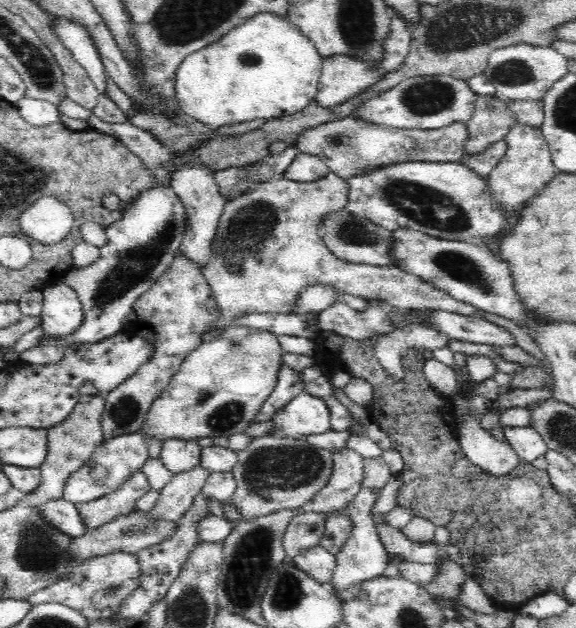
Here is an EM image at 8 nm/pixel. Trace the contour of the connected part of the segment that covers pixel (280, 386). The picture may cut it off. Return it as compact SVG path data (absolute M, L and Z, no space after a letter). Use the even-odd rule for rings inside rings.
M282 359L282 366L278 369L278 378L274 390L264 401L262 408L259 408L251 423L262 424L262 422L268 422L276 412L284 408L293 398L300 396L302 392L307 392L306 388L308 388L309 383L302 379L302 371L290 367Z

